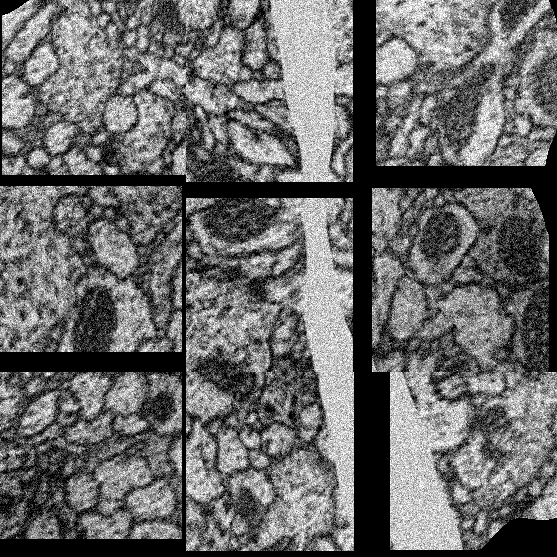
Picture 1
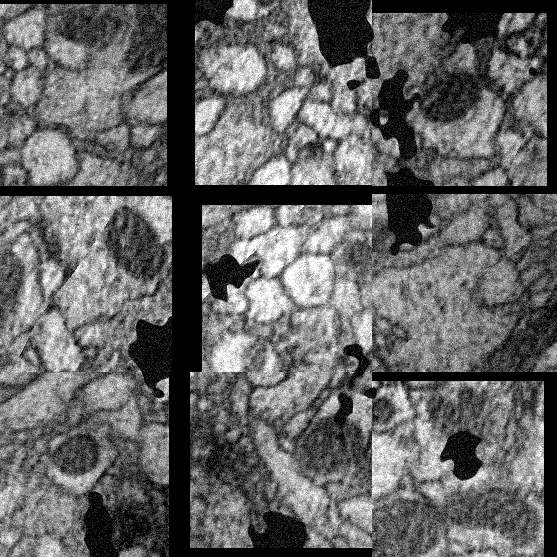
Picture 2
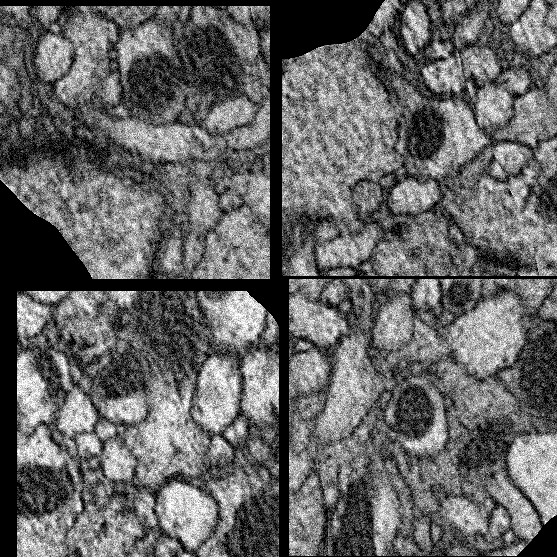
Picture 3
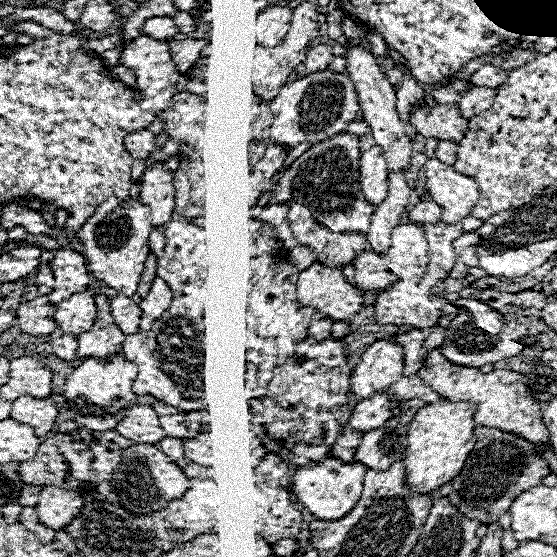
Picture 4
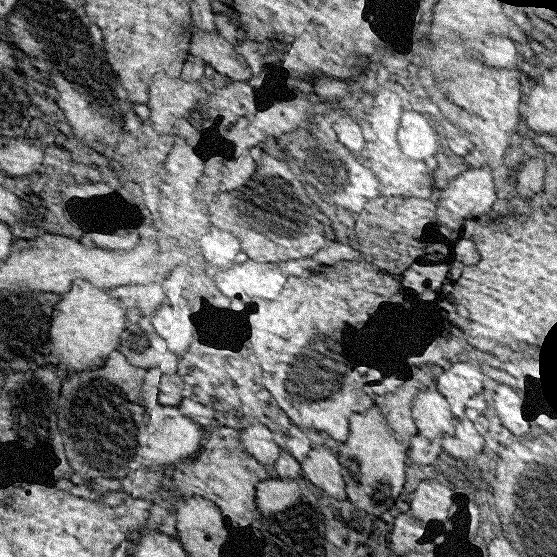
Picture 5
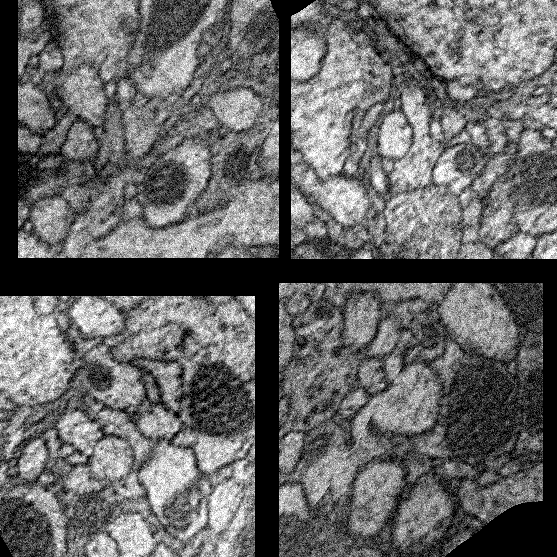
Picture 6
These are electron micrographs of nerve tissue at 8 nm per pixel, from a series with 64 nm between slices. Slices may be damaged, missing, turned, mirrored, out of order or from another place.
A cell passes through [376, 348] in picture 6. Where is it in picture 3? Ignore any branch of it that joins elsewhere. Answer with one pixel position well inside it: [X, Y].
[426, 294]

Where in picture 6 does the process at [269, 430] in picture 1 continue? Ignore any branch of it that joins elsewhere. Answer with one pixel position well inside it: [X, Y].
[287, 457]

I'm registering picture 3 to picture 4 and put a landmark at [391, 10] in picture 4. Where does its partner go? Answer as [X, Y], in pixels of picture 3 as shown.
[92, 187]

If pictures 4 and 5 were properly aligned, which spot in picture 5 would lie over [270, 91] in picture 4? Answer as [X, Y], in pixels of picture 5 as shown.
[384, 186]

